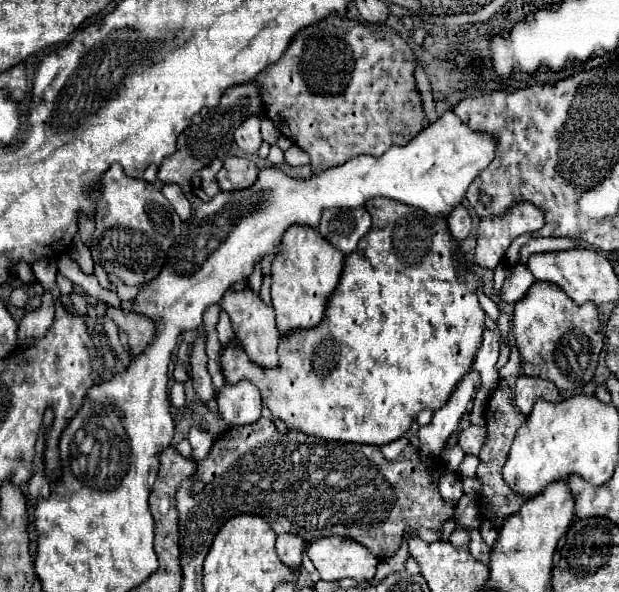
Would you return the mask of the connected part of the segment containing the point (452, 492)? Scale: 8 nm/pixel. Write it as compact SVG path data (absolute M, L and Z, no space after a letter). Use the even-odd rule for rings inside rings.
M444 474L440 478L440 494L444 500L452 502L452 504L458 504L460 498L462 498L462 482L460 482L460 476L454 476L454 474Z

